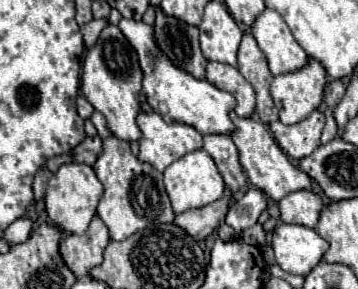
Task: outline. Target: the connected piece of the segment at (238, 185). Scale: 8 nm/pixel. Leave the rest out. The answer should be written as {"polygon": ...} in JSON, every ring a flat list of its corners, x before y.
{"polygon":[[213,134,213,136,203,136,203,150,215,160,227,188,237,194,243,190,247,178,243,174,243,168,239,164,239,158,237,158,237,148,231,140,231,136,219,136,219,134]]}

